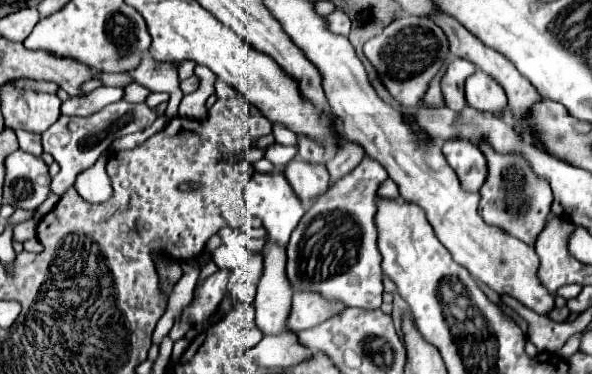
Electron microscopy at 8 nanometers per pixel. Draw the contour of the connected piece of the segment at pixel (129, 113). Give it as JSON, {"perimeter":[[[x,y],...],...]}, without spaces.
{"perimeter":[[[118,101],[118,103],[106,105],[104,109],[100,109],[98,113],[94,113],[90,117],[66,117],[66,115],[62,115],[46,133],[42,133],[44,151],[50,153],[56,159],[56,163],[60,165],[60,172],[51,180],[52,193],[62,197],[68,187],[76,181],[76,175],[80,171],[84,171],[86,167],[92,167],[96,163],[96,159],[112,145],[114,139],[150,127],[164,113],[164,109],[166,109],[166,103],[158,105],[156,109],[150,109],[146,105]]]}

